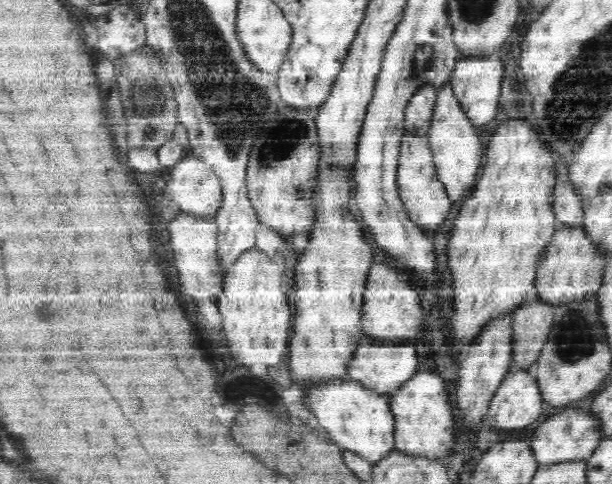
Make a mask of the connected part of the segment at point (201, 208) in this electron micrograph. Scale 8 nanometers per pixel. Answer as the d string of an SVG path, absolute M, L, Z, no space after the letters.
M188 154L178 164L171 167L166 175L167 193L170 194L172 202L181 208L180 212L204 219L204 221L215 222L223 205L223 188L220 179L210 165Z

